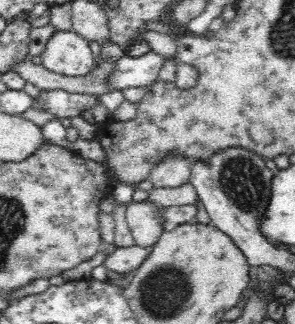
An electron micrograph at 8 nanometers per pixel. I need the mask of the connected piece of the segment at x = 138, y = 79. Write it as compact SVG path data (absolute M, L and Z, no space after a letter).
M152 50L142 56L125 55L115 63L111 75L105 77L108 91L123 91L128 88L151 87L159 77L166 57Z

